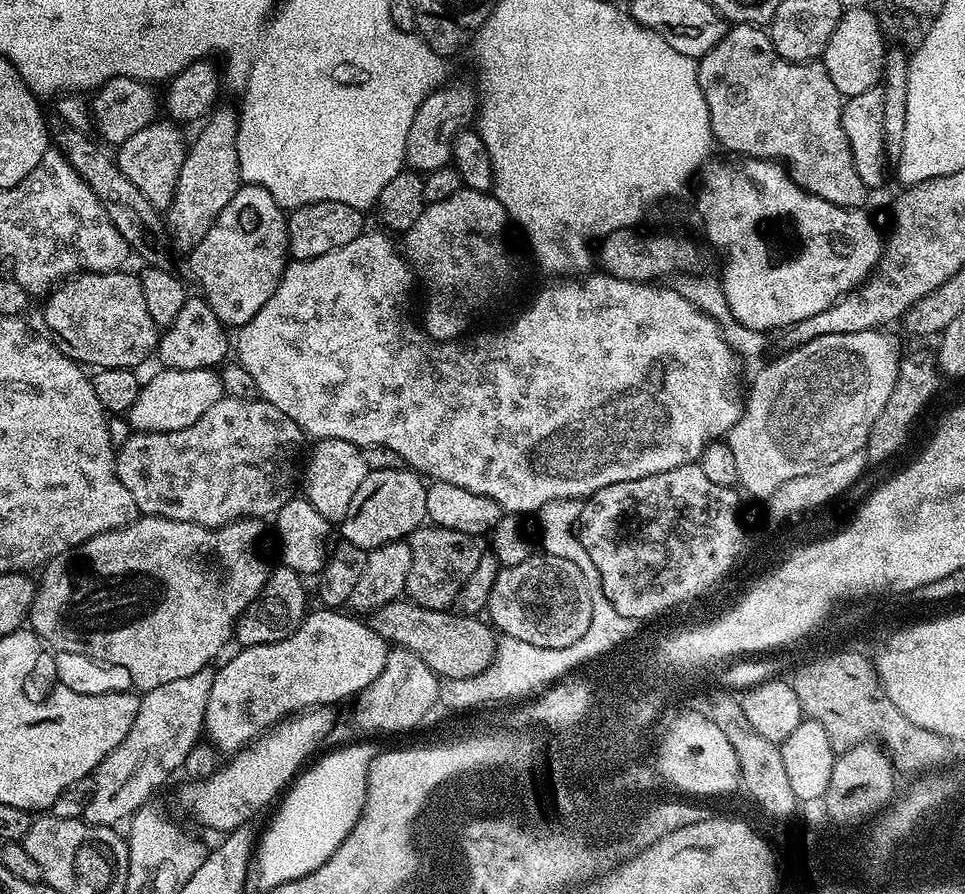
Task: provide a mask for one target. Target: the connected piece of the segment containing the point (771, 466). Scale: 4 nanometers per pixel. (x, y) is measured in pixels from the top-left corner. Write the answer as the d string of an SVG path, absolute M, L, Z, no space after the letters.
M873 330L870 332L855 332L854 334L822 334L810 342L806 342L800 348L785 351L785 356L777 364L768 364L752 380L752 389L748 392L748 400L743 401L742 411L738 422L729 430L726 443L730 450L734 450L734 462L738 466L738 484L741 489L745 488L752 496L763 496L768 498L780 483L790 478L803 475L812 475L814 471L821 471L824 467L839 462L848 454L863 449L867 442L868 430L878 414L881 414L890 392L894 390L895 379L898 378L898 368L901 353L896 353L896 344L887 336L887 331Z

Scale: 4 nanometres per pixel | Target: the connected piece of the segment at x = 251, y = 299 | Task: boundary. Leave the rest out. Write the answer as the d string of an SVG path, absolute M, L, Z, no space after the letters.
M244 184L220 213L206 234L190 251L188 264L201 284L203 295L208 301L210 310L232 330L239 330L274 294L284 276L286 261L289 259L288 225L285 209L272 197L265 188L257 184Z

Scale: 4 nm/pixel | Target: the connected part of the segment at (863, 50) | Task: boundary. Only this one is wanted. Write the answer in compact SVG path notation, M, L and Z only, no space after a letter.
M871 7L841 11L838 26L830 34L822 57L824 69L830 74L830 82L834 82L841 97L862 94L862 90L870 90L881 83L886 53L884 40L885 33Z

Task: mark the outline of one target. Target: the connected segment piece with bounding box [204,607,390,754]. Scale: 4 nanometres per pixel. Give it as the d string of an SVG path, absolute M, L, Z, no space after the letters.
M321 607L320 612L309 611L303 622L282 642L262 646L241 647L237 656L224 664L221 672L212 678L212 689L204 715L207 737L221 753L235 754L249 742L257 739L265 730L293 715L297 710L311 710L317 706L333 706L339 700L355 698L382 674L390 651L388 641L383 640L363 619L343 616L340 610Z

